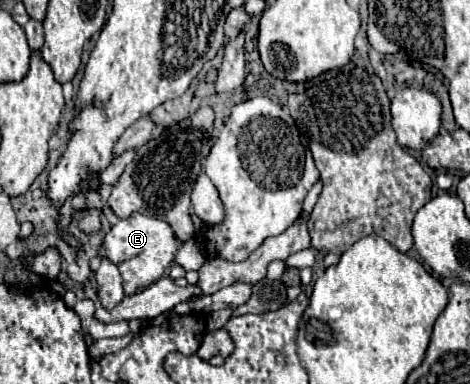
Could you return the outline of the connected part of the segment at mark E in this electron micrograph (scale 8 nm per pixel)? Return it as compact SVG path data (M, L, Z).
M132 213L128 219L118 221L104 237L104 255L120 269L126 295L134 295L142 287L158 281L174 261L178 247L180 241L174 237L174 231L170 229L170 225L166 225L166 221L142 213Z

